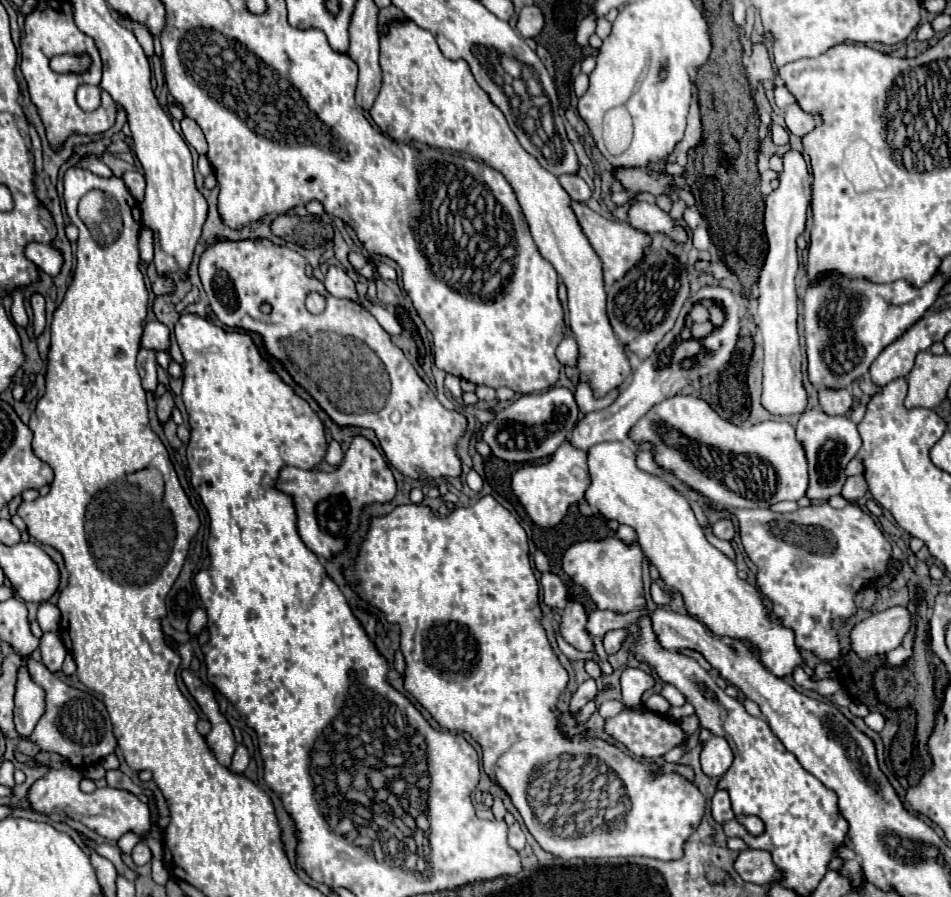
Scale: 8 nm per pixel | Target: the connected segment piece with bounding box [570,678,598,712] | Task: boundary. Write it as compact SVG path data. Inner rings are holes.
M588 678L586 682L582 682L580 686L578 686L578 690L574 692L574 696L572 696L572 700L570 700L570 710L580 710L588 700L592 700L594 696L598 694L598 684L596 684L596 680L594 678Z

